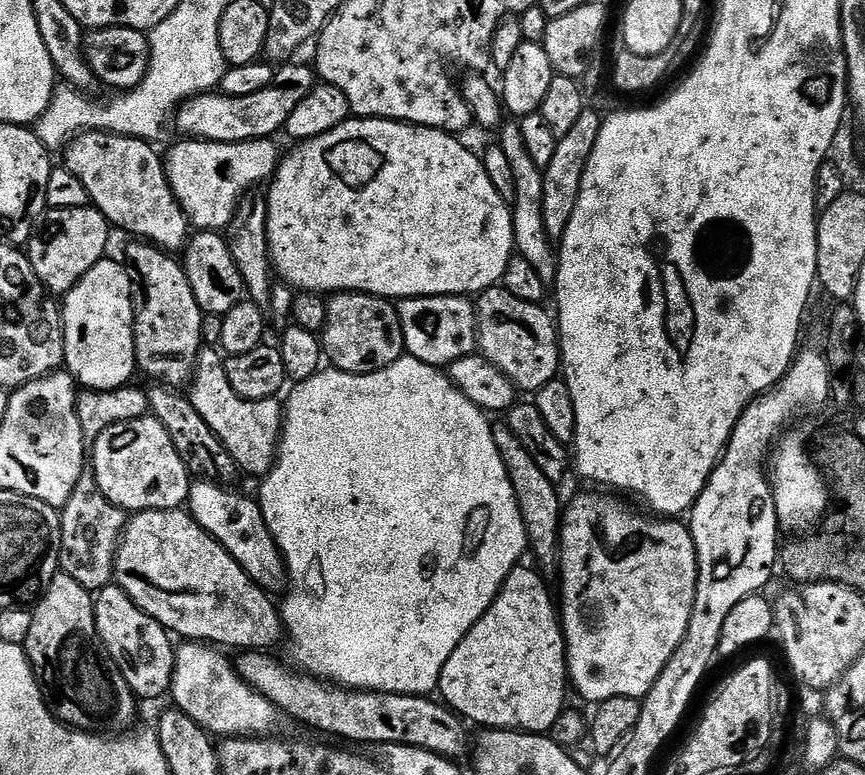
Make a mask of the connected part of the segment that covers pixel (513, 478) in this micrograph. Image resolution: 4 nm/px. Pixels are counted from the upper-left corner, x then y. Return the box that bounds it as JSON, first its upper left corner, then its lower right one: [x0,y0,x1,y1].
[492,422,562,569]

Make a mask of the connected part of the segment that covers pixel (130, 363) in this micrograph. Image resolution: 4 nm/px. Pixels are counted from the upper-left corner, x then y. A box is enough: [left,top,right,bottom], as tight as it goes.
[63,258,138,392]

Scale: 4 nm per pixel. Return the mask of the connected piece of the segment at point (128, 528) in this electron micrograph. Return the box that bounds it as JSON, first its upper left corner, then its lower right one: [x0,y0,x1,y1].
[114,508,282,650]

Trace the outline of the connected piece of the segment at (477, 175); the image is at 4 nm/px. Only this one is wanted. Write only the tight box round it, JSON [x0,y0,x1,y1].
[266,118,514,298]

